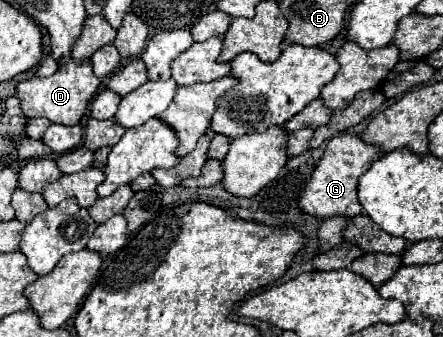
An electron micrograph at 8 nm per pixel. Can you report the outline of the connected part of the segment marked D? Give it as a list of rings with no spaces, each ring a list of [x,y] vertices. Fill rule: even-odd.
[[[68,60],[68,64],[58,66],[56,74],[48,78],[32,76],[28,80],[22,80],[16,84],[16,96],[20,100],[20,108],[26,118],[48,118],[54,124],[74,126],[80,122],[80,118],[86,114],[90,100],[100,88],[100,80],[92,74],[90,60],[84,60],[84,64],[76,64],[74,60]]]

